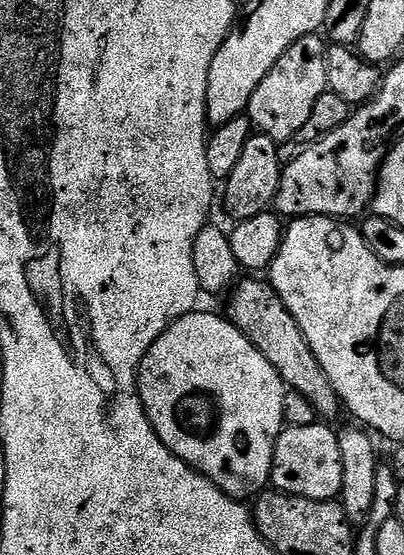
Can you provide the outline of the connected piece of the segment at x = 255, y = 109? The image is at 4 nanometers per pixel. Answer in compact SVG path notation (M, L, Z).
M320 34L305 35L275 61L275 69L263 77L249 102L247 118L260 134L271 137L279 145L285 145L288 139L296 140L299 129L311 118L315 101L329 90L326 50L326 40Z

